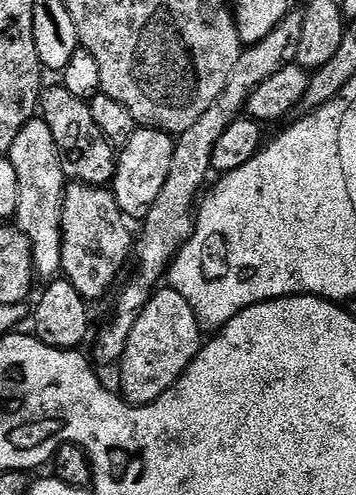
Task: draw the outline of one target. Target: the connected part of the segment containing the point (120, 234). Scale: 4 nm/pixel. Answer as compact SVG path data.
M76 181L66 186L61 218L61 235L64 237L61 269L84 299L96 301L101 298L114 283L128 257L130 260L133 236L127 223L112 190Z

